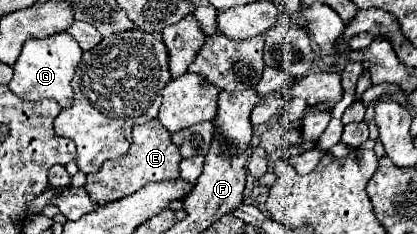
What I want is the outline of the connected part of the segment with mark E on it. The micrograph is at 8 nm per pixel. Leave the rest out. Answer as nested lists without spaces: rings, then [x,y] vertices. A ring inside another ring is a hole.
[[[149,120],[141,126],[133,128],[133,144],[127,154],[103,162],[99,172],[87,174],[85,190],[91,194],[95,204],[119,200],[137,192],[147,182],[161,182],[161,180],[177,180],[179,178],[179,162],[181,154],[171,142],[171,132],[159,124],[159,120]]]

